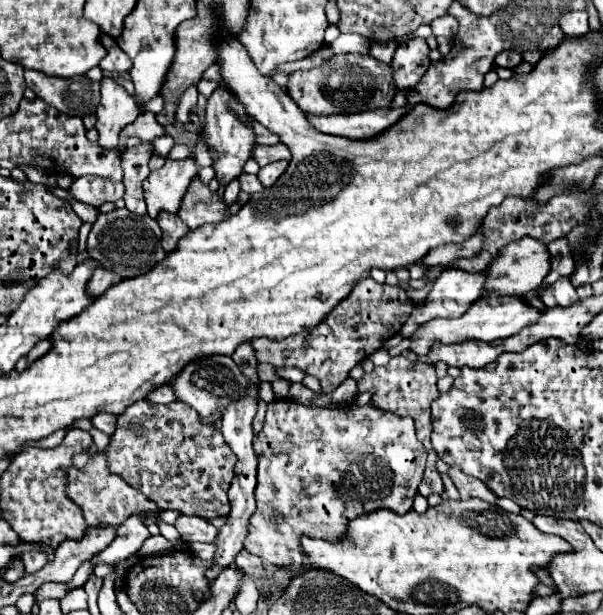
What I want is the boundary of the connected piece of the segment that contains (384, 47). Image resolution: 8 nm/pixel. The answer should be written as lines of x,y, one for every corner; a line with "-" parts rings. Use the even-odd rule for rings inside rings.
379,41
379,43
371,43
371,53
375,59
379,61
385,61
385,63
391,63
393,59
393,51
397,49
397,43
395,41

